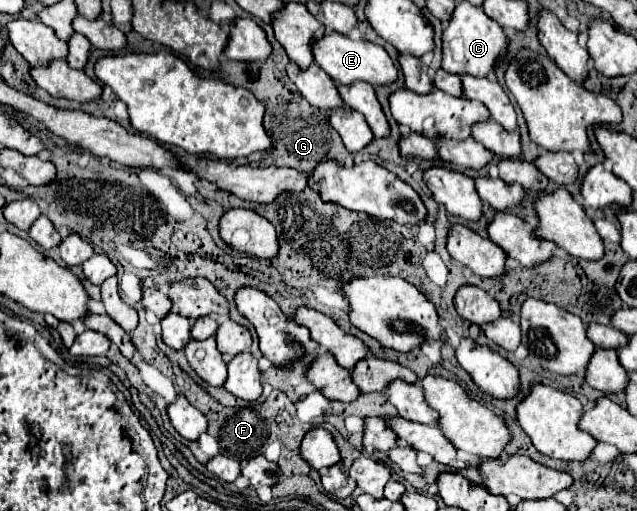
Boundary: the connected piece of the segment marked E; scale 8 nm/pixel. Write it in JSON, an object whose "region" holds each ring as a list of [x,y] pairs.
{"region":[[[327,32],[325,38],[313,44],[313,56],[315,62],[339,84],[351,86],[353,82],[367,82],[371,86],[383,86],[393,84],[397,80],[397,68],[391,60],[391,56],[383,50],[383,46],[365,42],[365,40],[351,40],[347,36]]]}

